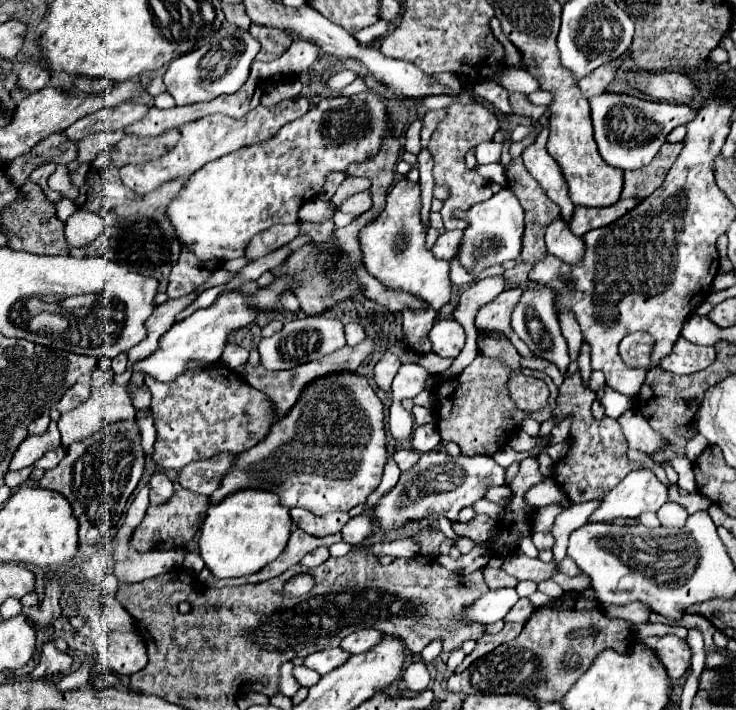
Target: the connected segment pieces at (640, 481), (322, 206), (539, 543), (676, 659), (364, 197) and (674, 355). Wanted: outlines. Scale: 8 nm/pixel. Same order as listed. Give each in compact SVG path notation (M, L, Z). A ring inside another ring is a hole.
M652 469L630 471L630 475L602 499L590 521L608 523L614 517L640 517L644 511L658 511L666 499L666 485Z
M312 199L306 201L298 211L298 218L302 221L307 222L318 222L322 223L332 218L338 207L335 205L328 204L319 199Z
M534 533L532 535L534 545L542 551L542 549L552 549L554 547L554 537L550 533Z
M666 635L666 637L650 637L644 639L648 647L660 655L660 661L664 663L668 675L672 679L682 677L690 669L690 659L692 659L692 649L684 639L678 639L676 635Z
M362 191L360 195L354 195L352 199L344 201L344 203L340 205L340 211L342 211L342 213L350 213L350 215L358 217L358 215L366 213L370 207L372 207L372 199L370 199L368 191Z
M679 338L680 345L673 347L672 353L666 358L665 368L667 370L674 369L676 364L676 372L674 374L688 375L708 367L714 359L716 359L716 351L712 347L704 347L704 345L696 345L690 343L684 338Z

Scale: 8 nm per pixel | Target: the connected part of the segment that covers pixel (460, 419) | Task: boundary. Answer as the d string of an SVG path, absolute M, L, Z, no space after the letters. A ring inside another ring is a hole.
M478 355L456 379L444 383L452 387L450 393L442 393L440 389L436 391L436 415L438 415L438 431L442 437L442 443L454 441L462 449L462 453L490 453L494 455L502 443L508 441L510 429L518 429L518 423L526 419L528 415L524 411L517 409L510 401L507 389L507 381L510 371L500 363L498 359L488 359ZM504 423L512 423L510 429L504 429Z

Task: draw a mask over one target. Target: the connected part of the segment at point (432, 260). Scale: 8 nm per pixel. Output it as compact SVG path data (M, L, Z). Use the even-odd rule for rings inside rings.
M408 177L400 179L390 189L386 209L380 213L380 217L360 231L360 247L364 253L366 271L370 275L380 279L392 291L406 291L426 299L430 307L438 311L444 303L450 301L450 263L436 259L432 251L426 247L428 227L420 219L420 209L420 185L416 181L410 181ZM400 243L404 243L402 249Z

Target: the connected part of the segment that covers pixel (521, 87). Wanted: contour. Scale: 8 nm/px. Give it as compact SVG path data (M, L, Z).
M510 67L508 71L504 71L504 75L500 75L500 83L504 89L508 91L518 91L518 93L534 93L540 89L540 83L534 75L530 75L526 69L516 69Z

